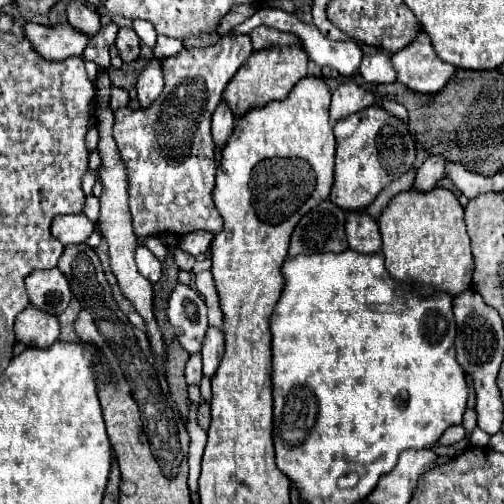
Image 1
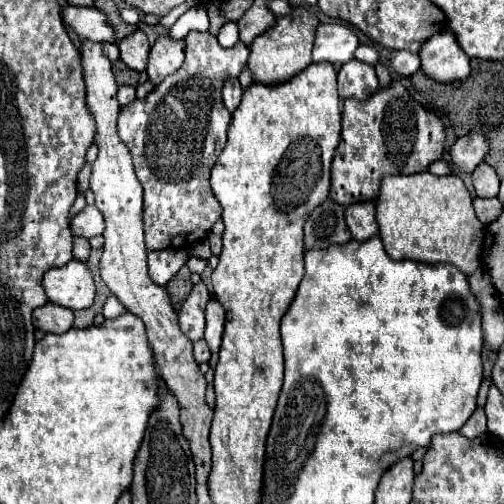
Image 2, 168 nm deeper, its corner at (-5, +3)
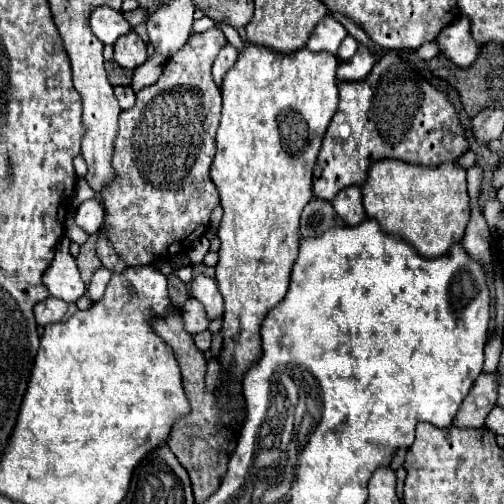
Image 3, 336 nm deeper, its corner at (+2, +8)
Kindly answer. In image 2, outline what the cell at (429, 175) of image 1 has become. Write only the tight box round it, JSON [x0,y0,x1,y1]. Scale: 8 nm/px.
[449,133,489,173]

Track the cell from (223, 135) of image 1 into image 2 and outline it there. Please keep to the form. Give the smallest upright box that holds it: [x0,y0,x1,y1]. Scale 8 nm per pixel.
[223,79,243,113]

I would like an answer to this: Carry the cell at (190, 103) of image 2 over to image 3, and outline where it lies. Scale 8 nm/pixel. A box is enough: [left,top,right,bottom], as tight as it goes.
[102,28,226,266]

